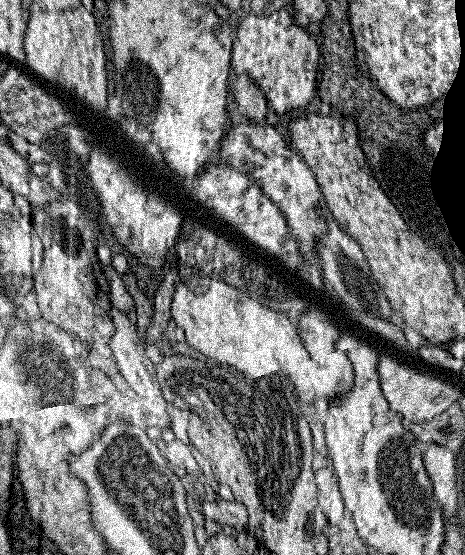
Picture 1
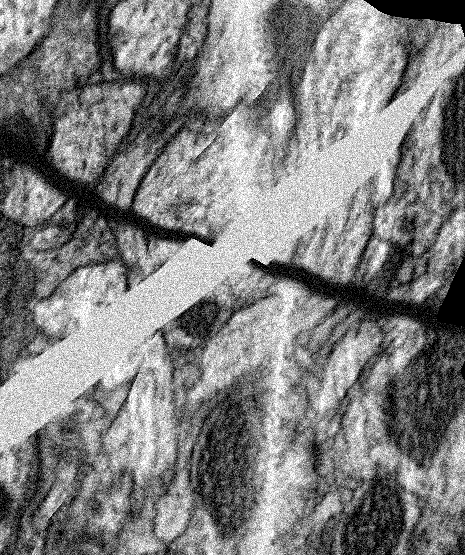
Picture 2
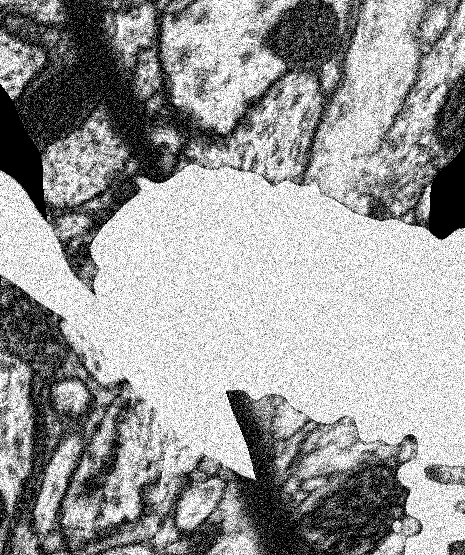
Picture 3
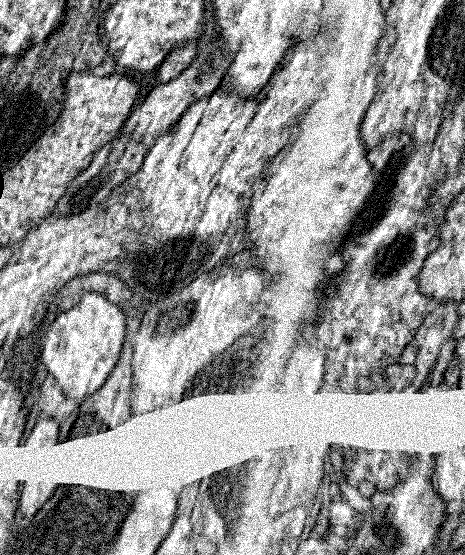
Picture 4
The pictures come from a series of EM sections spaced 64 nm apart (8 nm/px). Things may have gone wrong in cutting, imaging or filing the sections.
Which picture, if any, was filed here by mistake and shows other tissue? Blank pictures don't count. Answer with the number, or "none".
none

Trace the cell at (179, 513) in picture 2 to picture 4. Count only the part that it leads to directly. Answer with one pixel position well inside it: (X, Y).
(176, 554)

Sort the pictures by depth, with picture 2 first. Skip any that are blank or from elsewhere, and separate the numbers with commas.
2, 3, 1, 4

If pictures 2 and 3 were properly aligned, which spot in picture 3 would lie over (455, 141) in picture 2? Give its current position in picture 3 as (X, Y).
(455, 116)

